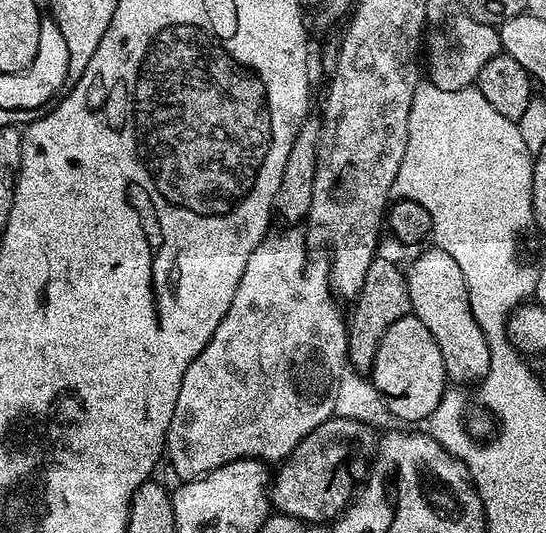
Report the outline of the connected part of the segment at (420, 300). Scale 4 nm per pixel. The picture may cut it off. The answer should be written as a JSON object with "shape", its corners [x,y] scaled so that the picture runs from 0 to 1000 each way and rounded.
{"shape":[[[797,463],[782,467],[742,507],[753,589],[773,602],[797,634],[813,672],[819,713],[835,722],[879,719],[897,698],[899,659],[861,580],[842,497],[811,469]]]}

